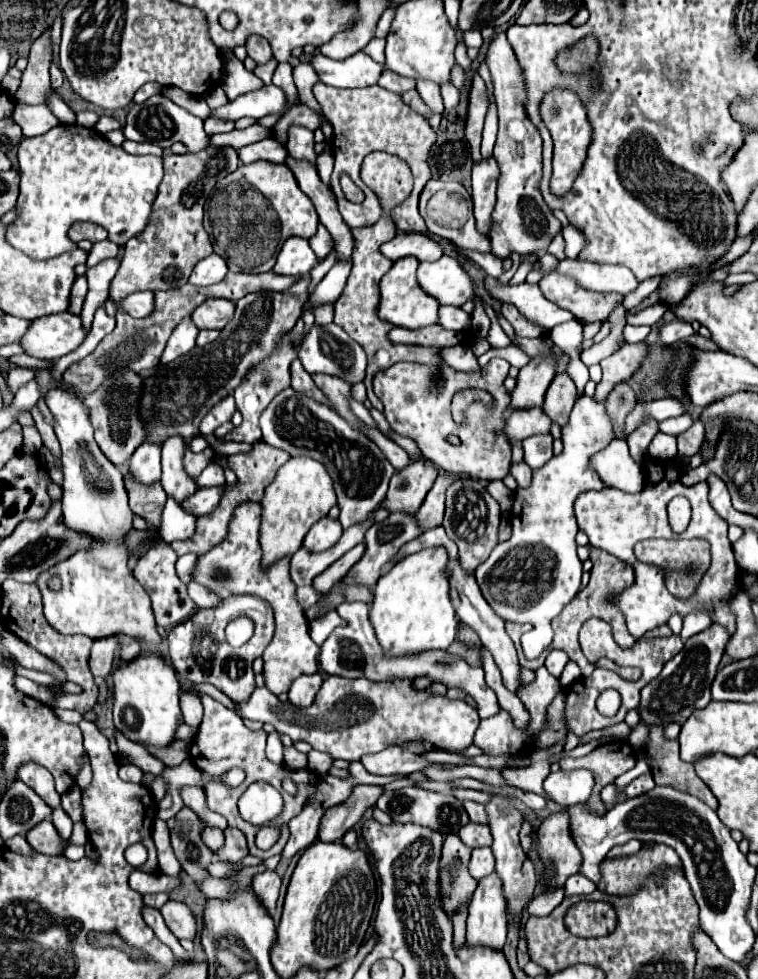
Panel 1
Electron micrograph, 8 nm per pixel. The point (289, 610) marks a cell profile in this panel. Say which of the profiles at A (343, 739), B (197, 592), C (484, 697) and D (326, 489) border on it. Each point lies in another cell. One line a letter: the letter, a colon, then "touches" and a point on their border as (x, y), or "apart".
A: touches (270, 691)
B: touches (208, 588)
C: touches (317, 658)
D: touches (260, 543)

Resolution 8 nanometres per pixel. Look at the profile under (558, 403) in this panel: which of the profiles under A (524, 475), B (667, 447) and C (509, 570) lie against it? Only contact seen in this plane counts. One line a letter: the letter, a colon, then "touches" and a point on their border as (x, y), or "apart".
A: apart
B: apart
C: touches (570, 412)

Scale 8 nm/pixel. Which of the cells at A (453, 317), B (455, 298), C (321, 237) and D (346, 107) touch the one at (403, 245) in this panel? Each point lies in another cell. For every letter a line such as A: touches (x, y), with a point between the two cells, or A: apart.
A: apart
B: touches (431, 261)
C: apart
D: touches (413, 232)

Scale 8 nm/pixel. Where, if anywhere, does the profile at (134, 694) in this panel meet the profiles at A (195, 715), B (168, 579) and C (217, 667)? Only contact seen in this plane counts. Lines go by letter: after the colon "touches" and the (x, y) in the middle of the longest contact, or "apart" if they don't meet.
A: touches (180, 706)
B: apart
C: touches (174, 670)

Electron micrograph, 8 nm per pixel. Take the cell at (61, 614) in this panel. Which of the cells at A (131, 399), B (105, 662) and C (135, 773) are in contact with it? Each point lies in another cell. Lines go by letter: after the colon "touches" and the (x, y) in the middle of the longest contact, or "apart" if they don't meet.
A: touches (96, 441)
B: touches (103, 638)
C: apart

